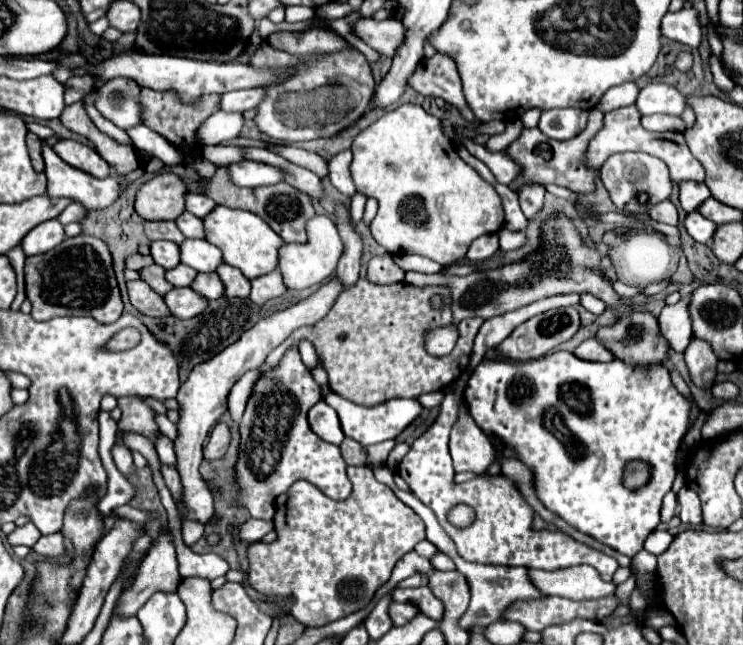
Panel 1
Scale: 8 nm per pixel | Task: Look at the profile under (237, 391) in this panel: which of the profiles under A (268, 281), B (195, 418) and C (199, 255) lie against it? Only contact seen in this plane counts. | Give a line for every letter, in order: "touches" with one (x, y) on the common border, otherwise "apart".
A: apart
B: touches (236, 382)
C: apart

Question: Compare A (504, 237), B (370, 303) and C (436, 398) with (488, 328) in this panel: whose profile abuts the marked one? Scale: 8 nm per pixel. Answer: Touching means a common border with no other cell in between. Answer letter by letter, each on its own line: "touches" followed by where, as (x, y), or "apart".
A: apart
B: touches (473, 345)
C: apart

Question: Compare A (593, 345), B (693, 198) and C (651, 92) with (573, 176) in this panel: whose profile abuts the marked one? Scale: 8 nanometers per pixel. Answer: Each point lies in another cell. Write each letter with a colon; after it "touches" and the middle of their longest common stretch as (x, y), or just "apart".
A: apart
B: apart
C: apart

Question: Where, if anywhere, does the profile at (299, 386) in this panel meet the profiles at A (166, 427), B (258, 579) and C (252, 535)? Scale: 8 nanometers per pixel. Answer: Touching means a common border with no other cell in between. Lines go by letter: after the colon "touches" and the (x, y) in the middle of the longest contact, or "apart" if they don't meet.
A: apart
B: touches (322, 492)
C: touches (261, 519)

